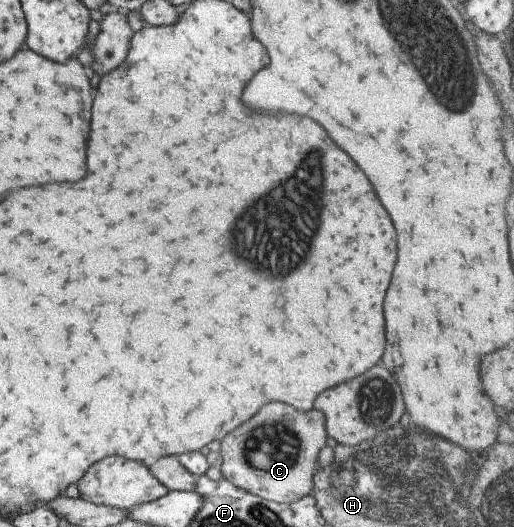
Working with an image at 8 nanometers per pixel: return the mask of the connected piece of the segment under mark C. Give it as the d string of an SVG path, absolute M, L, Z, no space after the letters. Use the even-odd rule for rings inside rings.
M270 402L252 420L244 422L242 426L238 426L221 440L219 452L222 456L220 467L223 478L238 488L262 496L269 502L293 503L311 494L314 473L320 468L318 452L326 446L326 440L328 440L328 433L323 412L319 410L298 412L288 404Z

